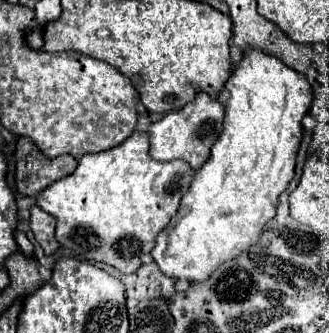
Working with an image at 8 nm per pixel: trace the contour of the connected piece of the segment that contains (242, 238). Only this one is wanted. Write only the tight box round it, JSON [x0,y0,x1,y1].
[152,48,312,282]

